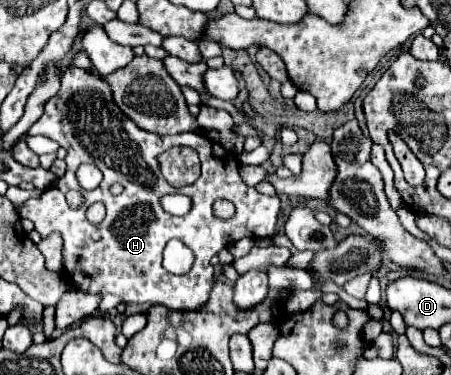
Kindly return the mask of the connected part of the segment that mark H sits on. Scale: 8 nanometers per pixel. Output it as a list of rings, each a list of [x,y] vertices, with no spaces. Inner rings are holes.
[[[71,66],[61,82],[63,88],[63,96],[53,96],[47,104],[45,104],[45,112],[43,116],[31,126],[29,134],[41,134],[47,138],[53,138],[55,142],[59,142],[59,146],[63,146],[67,150],[65,162],[67,162],[67,170],[65,174],[57,180],[57,186],[47,188],[41,196],[31,198],[23,204],[23,208],[19,210],[21,218],[29,218],[35,224],[35,230],[41,234],[41,238],[47,238],[47,234],[51,234],[53,230],[59,230],[63,236],[63,272],[65,278],[69,280],[69,284],[85,294],[115,294],[121,300],[125,300],[125,304],[163,304],[171,310],[183,310],[183,308],[197,308],[201,304],[207,302],[209,298],[209,290],[213,286],[213,266],[209,264],[211,256],[219,254],[223,248],[229,248],[231,244],[235,244],[237,240],[249,236],[251,240],[259,240],[259,238],[271,238],[275,234],[275,226],[277,226],[277,218],[279,218],[279,210],[281,210],[281,202],[277,196],[265,196],[259,194],[257,190],[249,188],[239,174],[239,160],[227,152],[219,142],[217,142],[217,150],[213,148],[213,142],[201,134],[195,132],[185,132],[185,134],[177,134],[177,136],[169,136],[169,138],[161,138],[157,134],[149,134],[145,130],[141,130],[139,126],[135,126],[133,122],[129,122],[129,118],[125,118],[125,114],[121,114],[121,110],[117,110],[111,90],[109,86],[105,86],[105,82],[95,76],[89,74],[81,68]],[[171,146],[189,146],[199,154],[201,160],[201,176],[197,178],[195,184],[191,186],[183,186],[183,188],[173,188],[165,182],[161,170],[159,170],[159,162],[157,156],[163,154],[165,150],[169,150]],[[83,162],[93,162],[97,164],[97,168],[103,172],[103,182],[99,188],[85,192],[75,178],[75,170],[79,168],[79,164]],[[145,170],[151,174],[149,176],[149,184],[145,180]],[[111,184],[121,184],[123,192],[119,196],[113,196],[109,192]],[[69,190],[81,190],[85,202],[79,208],[71,208],[65,200],[65,194]],[[173,192],[181,192],[193,198],[193,208],[187,216],[171,216],[161,208],[161,196],[165,194],[173,194]],[[225,198],[235,206],[235,214],[233,218],[221,220],[215,218],[213,214],[213,202]],[[93,202],[103,202],[107,208],[107,214],[103,218],[103,222],[99,224],[91,224],[85,218],[85,210],[93,204]],[[169,238],[179,238],[183,240],[193,252],[195,252],[195,264],[191,268],[189,274],[185,276],[173,276],[169,274],[161,260],[163,260],[163,248],[169,242]]]

